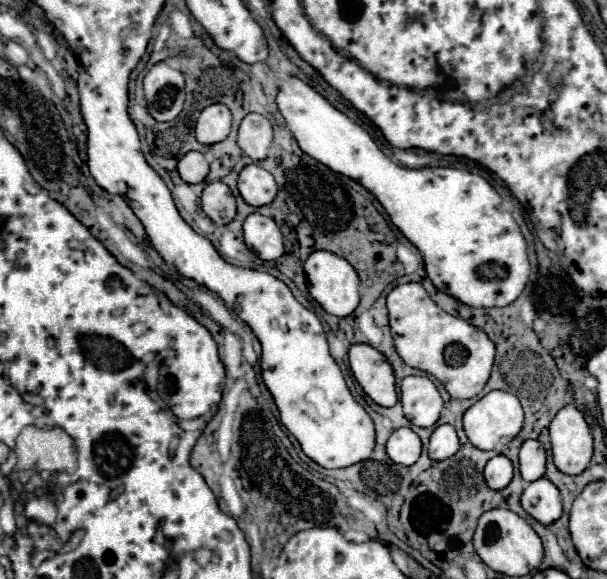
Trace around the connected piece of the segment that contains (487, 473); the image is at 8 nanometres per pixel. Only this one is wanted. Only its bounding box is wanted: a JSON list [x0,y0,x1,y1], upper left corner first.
[483,456,513,490]

